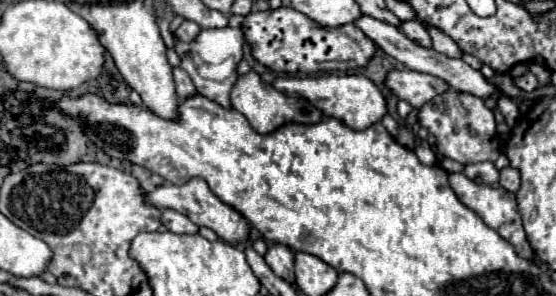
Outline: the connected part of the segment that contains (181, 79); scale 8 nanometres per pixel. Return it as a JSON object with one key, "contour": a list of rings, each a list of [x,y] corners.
{"contour":[[[173,67],[173,81],[175,81],[175,91],[179,99],[187,99],[195,95],[195,85],[181,67]]]}

